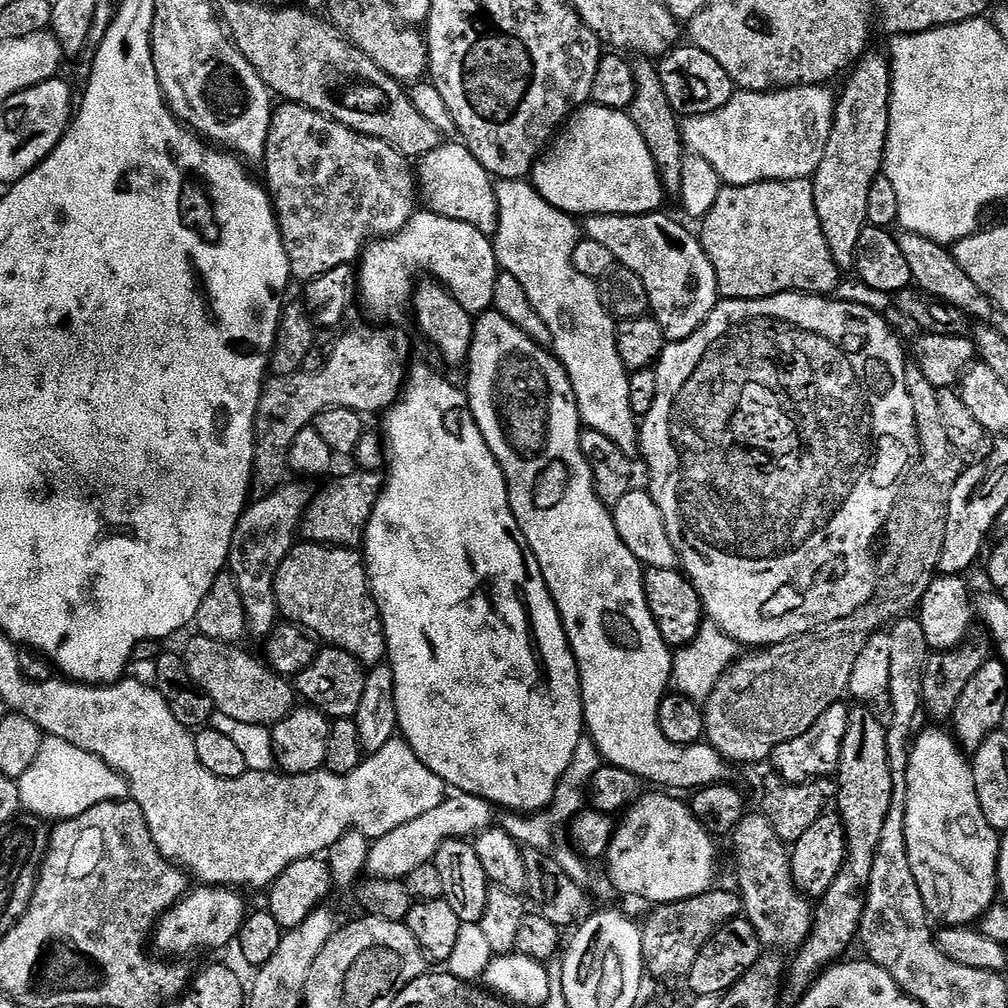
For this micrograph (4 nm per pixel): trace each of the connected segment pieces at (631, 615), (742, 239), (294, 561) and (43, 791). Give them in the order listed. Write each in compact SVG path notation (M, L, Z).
M493 310L475 317L467 368L468 408L506 478L514 518L542 570L542 578L556 605L556 616L564 623L562 630L580 671L586 732L602 760L630 770L641 781L664 784L669 780L672 784L685 784L688 790L727 781L729 765L711 750L681 751L684 753L680 760L684 765L674 765L669 776L664 773L664 755L670 748L666 734L660 729L660 701L670 688L674 652L662 634L658 634L658 626L650 614L644 589L645 569L622 542L610 508L596 496L591 466L580 453L582 421L568 371L549 349L537 345L513 322Z
M811 179L806 180L763 180L750 186L724 186L718 194L713 208L699 221L698 239L704 247L704 253L714 266L716 281L720 287L720 296L725 300L761 300L767 296L780 296L783 292L802 292L805 294L832 294L842 276L841 269L836 267L830 254L830 246L826 246L826 238L822 234L822 222L818 222L818 210L814 206L814 190Z
M300 542L293 547L287 558L281 562L276 571L274 590L276 591L276 607L279 615L287 623L299 626L311 634L317 641L333 648L341 648L359 660L365 666L383 661L386 656L384 649L384 623L380 621L380 611L376 599L372 597L372 589L361 587L360 600L356 597L356 588L344 581L344 571L361 563L359 551L350 548L333 548L327 544L310 544Z
M57 736L41 739L38 756L30 762L30 770L20 776L18 783L21 809L45 822L72 819L98 806L100 801L122 801L130 796L128 784L116 769Z

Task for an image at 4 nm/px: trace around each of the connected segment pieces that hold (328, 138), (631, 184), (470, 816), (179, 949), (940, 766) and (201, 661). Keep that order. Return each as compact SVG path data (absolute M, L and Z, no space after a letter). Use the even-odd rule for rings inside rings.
M284 102L273 111L263 168L266 191L272 197L272 209L276 211L282 246L286 246L292 280L296 282L313 280L343 264L351 265L352 244L360 250L377 238L400 231L418 208L416 173L409 157L378 138L355 132L342 122L302 104ZM360 216L368 216L368 225L360 233L351 232L352 224L358 223ZM303 224L312 224L308 228L312 236L305 238L304 252L299 252L292 241L292 228L300 228Z
M594 103L576 109L568 117L558 135L549 143L542 158L533 164L530 183L543 200L550 202L550 206L576 218L602 214L641 216L657 211L661 207L660 203L666 200L660 175L654 166L654 158L650 158L650 150L646 142L642 142L642 134L638 134L638 126L634 126L627 111L603 108Z
M456 792L445 795L434 810L414 818L414 822L406 822L406 826L398 826L398 830L390 830L382 838L371 841L367 871L377 880L403 880L410 870L423 864L435 861L440 847L453 838L475 838L479 832L493 827L494 805L488 800L478 798L474 794Z
M196 886L157 920L154 929L154 948L161 957L184 958L203 948L224 948L235 941L244 925L244 900L235 888L223 886Z
M921 732L915 737L914 743L911 745L909 768L906 770L905 836L910 868L914 870L914 878L918 882L918 890L922 890L922 902L933 921L941 920L939 923L944 926L972 926L979 921L987 908L991 904L997 903L998 900L996 867L1000 861L1001 837L998 835L997 829L992 828L990 822L986 822L986 814L982 814L982 806L978 802L976 783L974 782L974 774L972 773L969 757L964 757L960 753L959 746L944 732L924 732L921 736L920 734Z
M199 634L185 646L182 659L190 678L212 700L215 711L237 722L271 726L282 722L298 704L298 693L285 677L273 672L263 659L255 660L240 646Z

